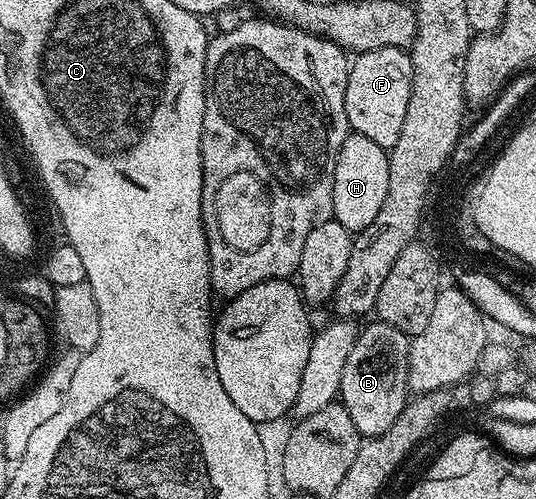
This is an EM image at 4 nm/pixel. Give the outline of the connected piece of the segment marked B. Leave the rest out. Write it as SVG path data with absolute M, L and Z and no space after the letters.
M374 322L366 329L360 331L355 340L352 352L349 354L349 362L345 362L345 374L341 374L341 386L339 387L338 399L349 410L349 418L353 418L353 426L357 426L360 437L370 438L385 434L393 422L405 410L409 399L407 386L407 350L409 338L397 326L389 326L382 322Z

